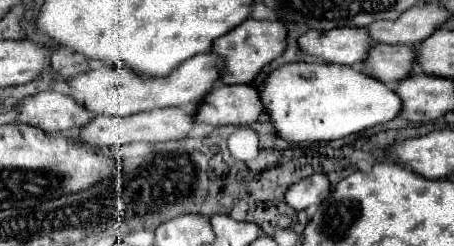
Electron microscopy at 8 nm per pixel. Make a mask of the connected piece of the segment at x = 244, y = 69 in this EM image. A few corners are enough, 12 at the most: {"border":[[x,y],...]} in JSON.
{"border":[[247,19],[219,37],[223,83],[251,83],[287,49],[281,21]]}

